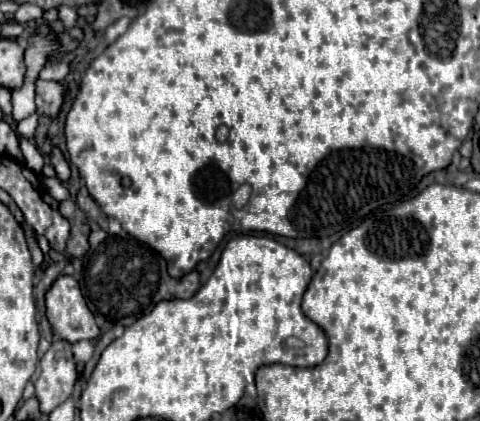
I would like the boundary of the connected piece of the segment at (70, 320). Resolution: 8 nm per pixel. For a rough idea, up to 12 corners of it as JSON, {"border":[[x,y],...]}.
{"border":[[72,276],[48,288],[46,316],[70,344],[100,334]]}

